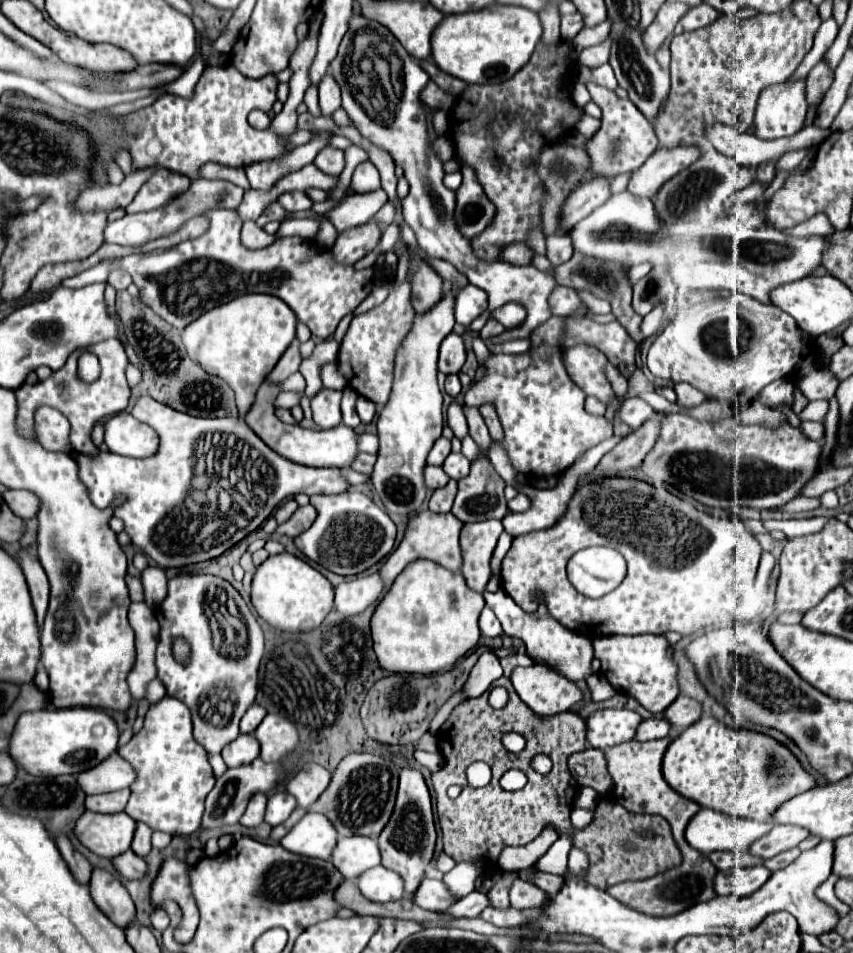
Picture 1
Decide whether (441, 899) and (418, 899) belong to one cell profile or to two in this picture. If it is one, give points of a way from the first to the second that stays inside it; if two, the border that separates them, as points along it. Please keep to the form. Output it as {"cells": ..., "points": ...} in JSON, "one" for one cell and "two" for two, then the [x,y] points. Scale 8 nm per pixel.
{"cells":"one","points":[[430,901]]}

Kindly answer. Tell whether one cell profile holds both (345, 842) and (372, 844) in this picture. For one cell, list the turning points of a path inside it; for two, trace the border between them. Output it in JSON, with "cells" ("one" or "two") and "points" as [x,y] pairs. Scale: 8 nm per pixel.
{"cells":"one","points":[[359,845]]}

